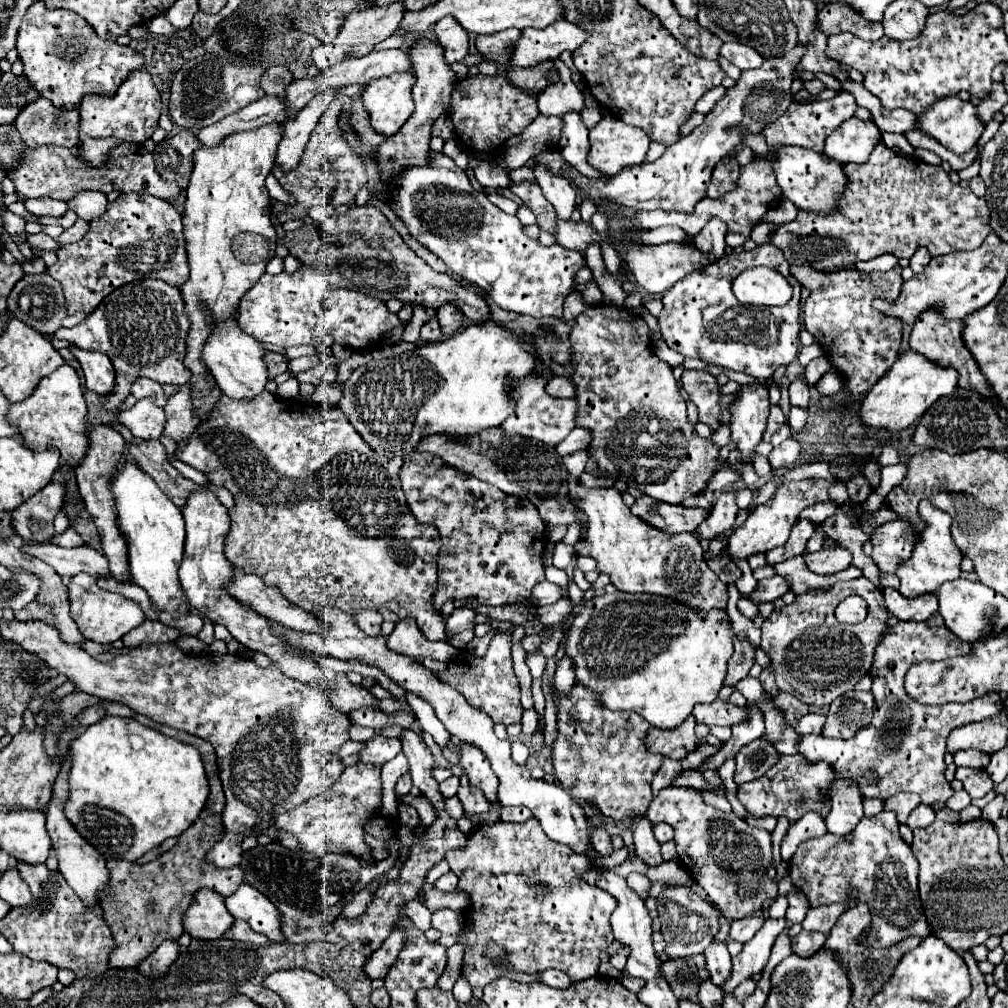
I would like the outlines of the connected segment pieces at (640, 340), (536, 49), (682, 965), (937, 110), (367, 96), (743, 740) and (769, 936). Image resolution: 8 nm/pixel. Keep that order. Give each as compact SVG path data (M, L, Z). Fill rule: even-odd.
M598 304L576 318L570 334L576 372L570 378L578 388L578 424L592 432L588 454L596 460L600 474L616 474L628 488L636 488L668 504L680 504L708 486L708 480L720 466L720 448L712 438L698 436L694 424L688 420L686 402L672 368L652 352L650 342L646 322L628 308Z
M558 20L544 30L526 28L514 44L510 66L532 68L544 60L556 60L564 50L576 50L584 40L586 32L566 20Z
M694 954L688 958L668 958L666 962L662 962L660 970L660 976L668 982L678 1000L690 1000L698 994L700 984L704 980L710 980L704 954Z
M958 96L936 100L916 118L916 130L936 138L956 154L968 152L980 138L984 124L976 116L976 106Z
M398 72L394 76L372 80L362 94L370 126L376 134L390 136L398 132L414 112L412 86L416 78L412 72Z
M748 704L748 706L750 706L750 720L746 724L734 726L732 728L732 738L708 762L702 762L696 768L696 772L704 774L708 768L718 770L728 758L734 758L742 746L750 744L752 740L756 740L756 738L760 738L764 734L764 716L762 716L762 710L758 706L754 706L754 704Z
M768 918L764 922L764 926L756 932L756 936L750 942L744 944L742 952L736 958L732 958L734 976L730 978L730 984L726 984L724 996L728 996L740 982L748 980L750 974L764 970L764 966L768 964L774 940L784 928L786 928L786 920L784 918L778 918L778 920Z

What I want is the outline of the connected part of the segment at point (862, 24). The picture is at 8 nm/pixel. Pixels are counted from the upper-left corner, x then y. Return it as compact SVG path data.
M820 8L816 24L826 36L840 32L852 32L862 40L878 40L884 36L880 22L862 20L862 16L858 16L858 12L850 12L850 8Z

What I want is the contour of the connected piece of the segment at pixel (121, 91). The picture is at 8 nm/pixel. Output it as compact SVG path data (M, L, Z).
M138 70L128 76L126 82L118 88L114 98L102 96L86 96L80 104L80 144L78 156L88 162L92 168L100 168L106 164L112 148L122 142L144 144L152 138L154 130L158 128L158 116L162 110L160 92L154 86L150 74L146 70Z

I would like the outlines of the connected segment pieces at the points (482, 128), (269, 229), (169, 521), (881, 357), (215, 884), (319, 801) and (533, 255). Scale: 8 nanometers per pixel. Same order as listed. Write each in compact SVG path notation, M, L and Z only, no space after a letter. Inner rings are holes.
M468 76L460 80L452 92L450 118L456 128L456 138L468 150L478 154L494 154L498 146L504 146L512 136L520 134L538 116L536 94L526 90L516 90L506 76Z
M268 124L250 132L238 132L234 136L228 136L226 140L222 140L220 146L202 146L200 152L194 154L194 172L186 190L186 206L182 220L190 278L180 292L186 304L184 314L190 320L184 366L192 372L192 404L194 414L202 422L208 420L212 408L222 396L220 388L216 384L210 386L206 378L208 368L202 360L202 346L206 344L210 332L214 332L216 324L234 318L242 296L266 272L266 264L272 260L276 250L276 230L270 220L272 204L264 180L274 166L278 140L280 124ZM246 232L260 234L260 238L268 240L270 250L266 256L260 252L260 258L254 258L256 252L244 250L244 244L238 242L238 234Z
M124 456L124 462L116 472L112 492L118 508L118 524L128 540L128 558L134 584L148 592L162 624L178 628L182 636L196 636L202 630L204 620L189 612L186 594L178 580L178 568L184 554L184 520L180 510L128 456Z
M790 266L790 274L800 282L802 288L810 290L810 296L806 300L804 308L804 320L806 320L806 330L814 334L816 342L822 346L824 356L830 360L830 364L836 368L836 372L848 382L848 398L852 400L850 404L850 414L858 416L858 404L862 396L878 382L882 374L894 364L900 342L902 342L902 322L894 320L890 316L882 316L882 312L876 312L872 308L872 300L882 296L884 300L894 302L902 290L902 268L894 266L888 272L860 272L856 268L840 268L838 272L820 272L812 266Z
M150 724L152 728L158 728L160 732L194 746L204 762L206 776L210 782L210 796L206 802L204 812L200 818L188 828L176 842L172 850L162 854L160 858L138 866L126 860L112 860L108 862L110 870L110 890L102 892L102 910L104 910L104 920L112 930L112 936L116 940L116 948L110 952L110 968L120 968L120 970L136 970L144 958L148 958L158 944L164 940L178 940L184 932L182 928L182 914L188 908L192 896L200 888L210 888L216 890L222 896L230 896L240 884L244 884L244 868L234 866L234 868L218 868L210 862L206 862L206 854L214 848L224 838L224 824L222 824L222 810L226 804L222 784L218 778L218 768L216 768L216 754L210 742L196 738L192 734L162 726L162 724Z
M380 766L376 768L346 768L338 782L320 796L310 798L306 804L278 816L274 824L282 830L292 832L304 852L324 856L328 852L352 854L362 858L366 864L374 864L370 858L370 848L364 844L364 828L380 814L382 800L382 780Z
M432 152L434 164L430 168L410 168L410 172L402 172L398 176L398 184L392 192L394 202L390 208L398 214L398 218L406 224L410 234L420 240L430 252L434 252L440 260L446 262L452 274L480 286L488 292L488 296L504 310L516 314L530 314L536 318L542 316L562 316L564 298L576 288L576 272L586 266L586 258L580 252L566 252L566 248L558 248L558 244L542 246L536 238L524 234L522 222L502 212L494 206L484 192L472 188L468 176L444 154Z

